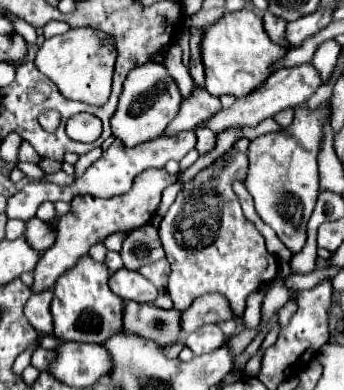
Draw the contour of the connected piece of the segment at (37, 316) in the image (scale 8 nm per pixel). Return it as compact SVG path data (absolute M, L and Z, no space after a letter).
M45 290L41 294L31 294L31 298L25 304L25 316L31 322L31 326L37 328L37 332L51 334L51 298L53 290Z

